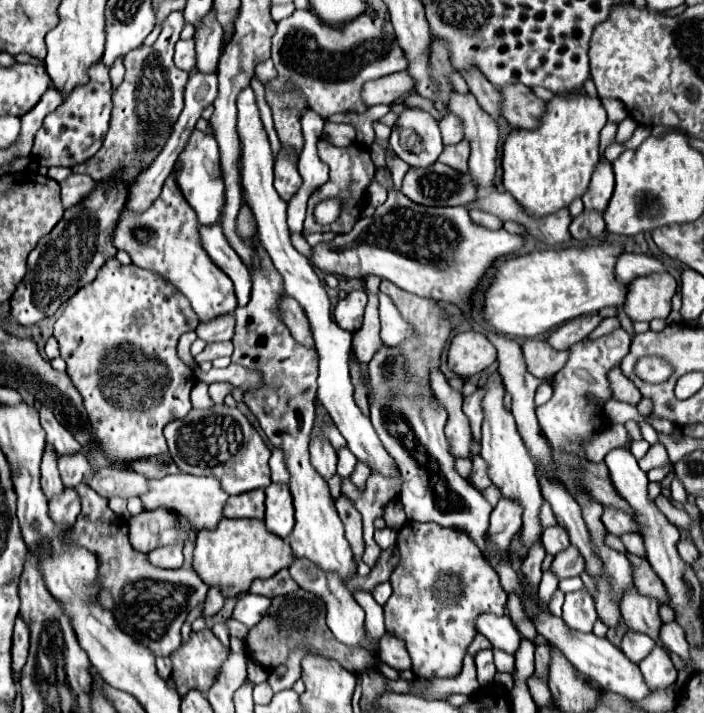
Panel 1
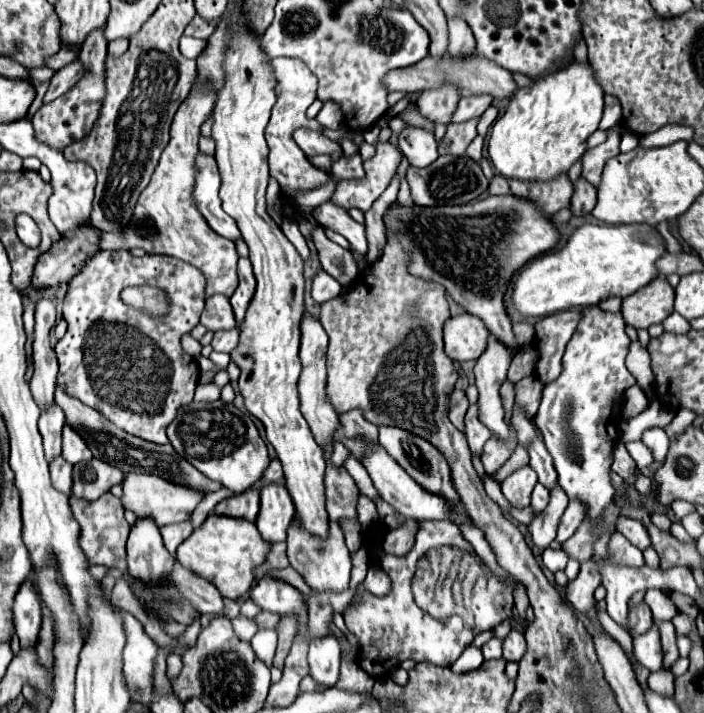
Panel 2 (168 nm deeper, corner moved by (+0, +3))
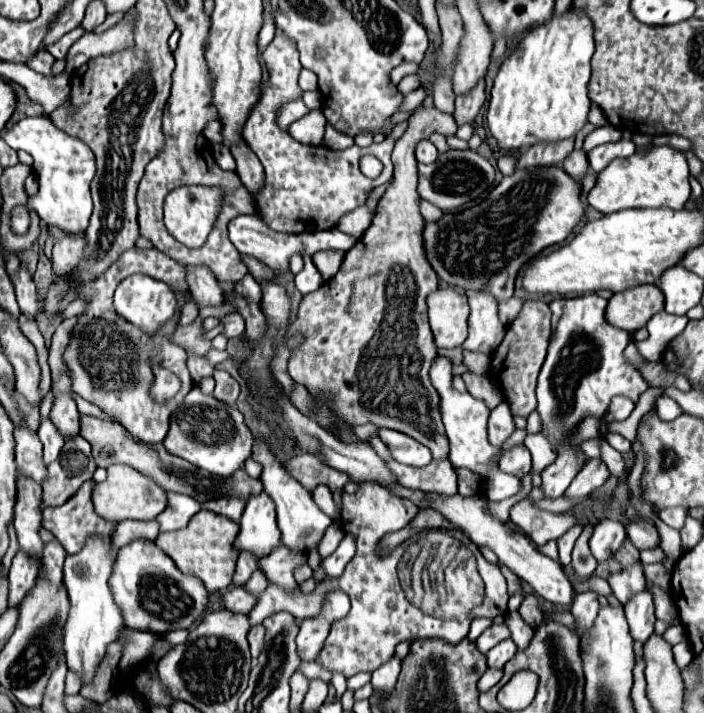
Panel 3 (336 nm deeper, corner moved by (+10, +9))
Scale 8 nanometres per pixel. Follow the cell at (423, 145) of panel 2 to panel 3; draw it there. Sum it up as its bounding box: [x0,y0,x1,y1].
[415,139,439,163]

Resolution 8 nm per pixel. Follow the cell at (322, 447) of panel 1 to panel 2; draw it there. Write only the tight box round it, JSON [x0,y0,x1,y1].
[299,313,339,445]

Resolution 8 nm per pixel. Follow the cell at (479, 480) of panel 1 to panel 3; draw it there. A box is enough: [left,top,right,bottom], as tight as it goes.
[489,403,515,447]

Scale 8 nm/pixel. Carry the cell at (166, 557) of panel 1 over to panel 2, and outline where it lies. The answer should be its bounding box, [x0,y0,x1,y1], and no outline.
[161,519,193,555]

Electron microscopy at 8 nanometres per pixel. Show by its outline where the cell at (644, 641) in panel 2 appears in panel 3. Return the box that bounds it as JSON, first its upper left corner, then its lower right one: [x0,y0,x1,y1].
[625,589,655,643]

